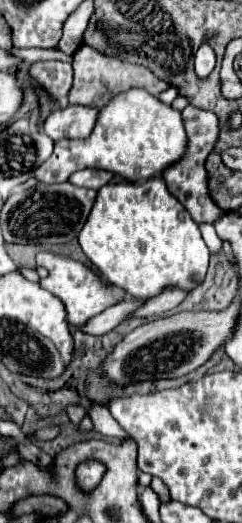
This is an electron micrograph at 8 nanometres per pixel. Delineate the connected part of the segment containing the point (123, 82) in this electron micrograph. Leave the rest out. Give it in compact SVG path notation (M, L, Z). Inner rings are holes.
M82 45L82 49L78 49L74 53L72 67L74 67L74 85L68 93L68 101L72 105L86 105L86 107L102 109L102 105L106 105L106 101L110 101L110 97L114 97L122 91L128 91L132 87L142 87L152 95L158 95L170 87L166 81L158 79L150 69L146 69L142 65L118 61L116 57L106 57L94 49L90 49L88 45Z

